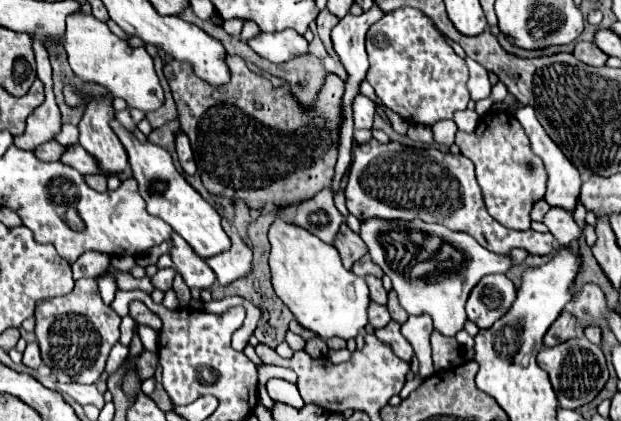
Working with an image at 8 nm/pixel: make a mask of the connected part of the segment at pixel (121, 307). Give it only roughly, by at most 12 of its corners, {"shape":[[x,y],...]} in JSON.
{"shape":[[117,290],[111,302],[119,316],[125,316],[131,300],[155,304],[151,296],[139,290]]}

